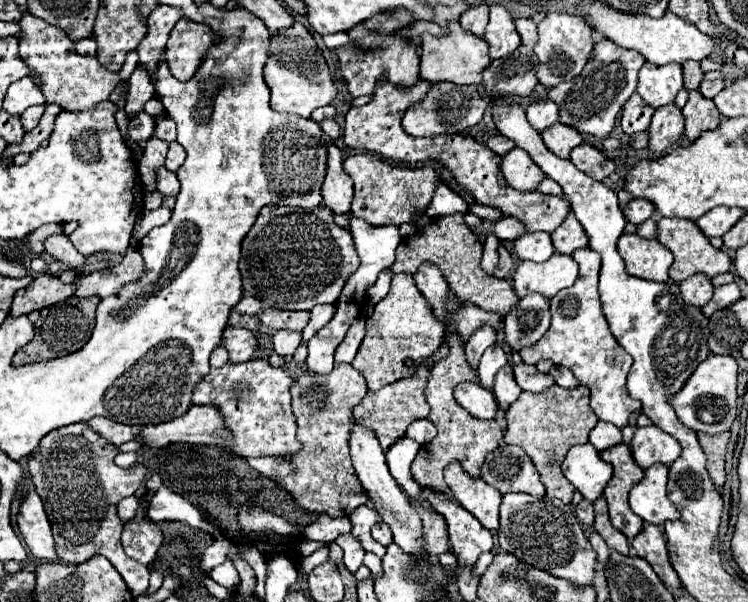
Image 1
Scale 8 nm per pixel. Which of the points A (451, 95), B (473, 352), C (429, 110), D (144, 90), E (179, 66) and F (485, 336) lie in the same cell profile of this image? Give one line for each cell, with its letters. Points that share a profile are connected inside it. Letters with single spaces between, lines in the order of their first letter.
A C
B F
D
E

